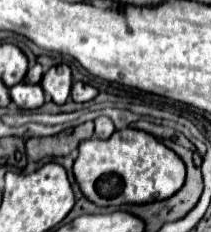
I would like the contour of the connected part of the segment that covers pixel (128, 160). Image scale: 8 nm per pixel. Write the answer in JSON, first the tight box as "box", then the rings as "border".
{"box":[73,129,185,207],"border":[[[121,129],[115,131],[109,139],[87,139],[79,145],[79,157],[73,165],[75,179],[83,191],[83,195],[99,207],[119,207],[125,203],[151,203],[169,199],[175,195],[185,183],[185,163],[181,157],[157,141],[151,133],[139,129]]]}

